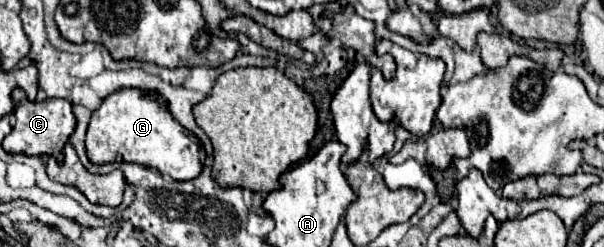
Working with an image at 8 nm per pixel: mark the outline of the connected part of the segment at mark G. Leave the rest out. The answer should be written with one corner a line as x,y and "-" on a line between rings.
120,89
102,101
88,125
86,153
94,165
128,161
156,169
176,181
196,179
206,161
206,151
198,137
174,121
164,99
140,89

